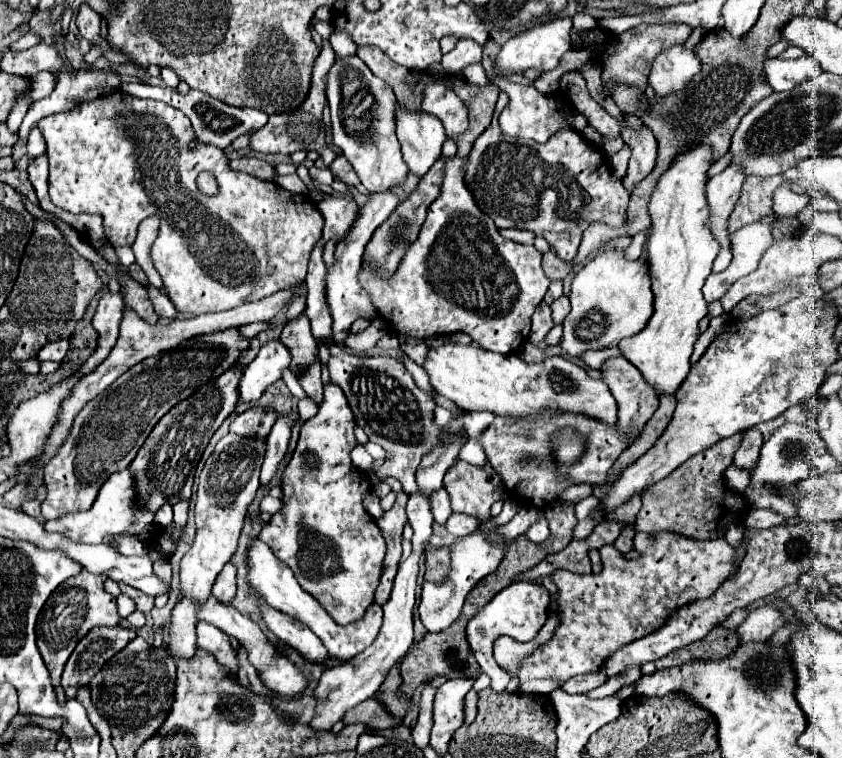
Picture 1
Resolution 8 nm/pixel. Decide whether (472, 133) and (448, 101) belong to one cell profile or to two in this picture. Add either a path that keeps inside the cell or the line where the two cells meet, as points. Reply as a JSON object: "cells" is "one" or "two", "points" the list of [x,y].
{"cells":"two","points":[[439,78],[456,93],[460,100],[464,101],[468,109],[469,124],[467,130],[458,137],[455,137],[455,139]]}

